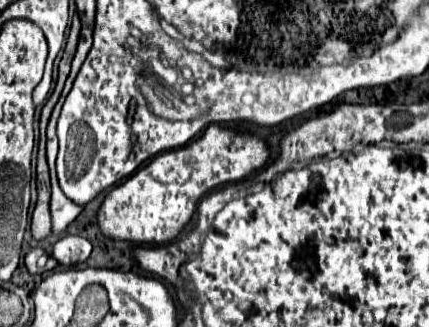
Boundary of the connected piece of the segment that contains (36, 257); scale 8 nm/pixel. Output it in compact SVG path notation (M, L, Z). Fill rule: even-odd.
M36 247L36 249L30 249L30 251L26 253L24 263L26 263L26 269L28 269L30 273L42 273L48 259L50 259L50 255L48 255L42 247Z

